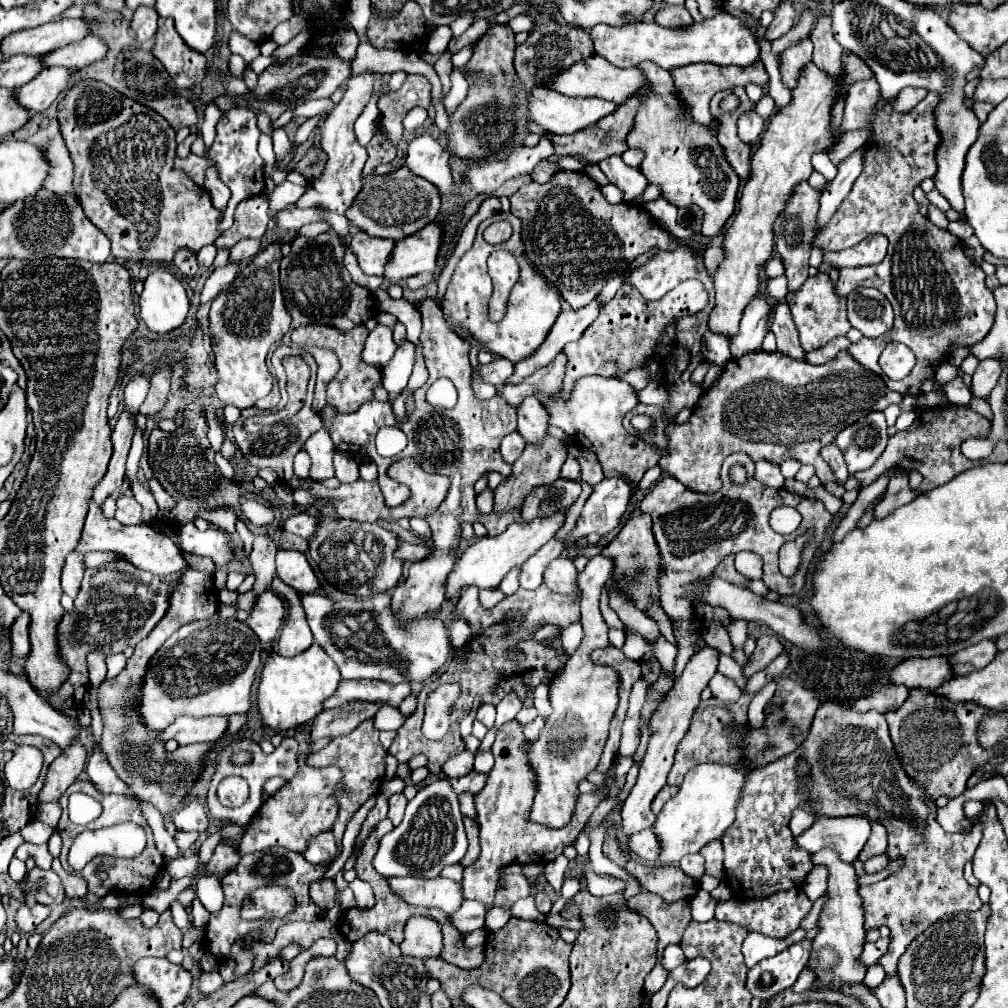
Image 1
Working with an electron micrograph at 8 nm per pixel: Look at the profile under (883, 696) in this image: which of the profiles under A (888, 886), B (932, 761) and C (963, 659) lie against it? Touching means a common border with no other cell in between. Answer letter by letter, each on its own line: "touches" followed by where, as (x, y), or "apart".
A: touches (867, 710)
B: touches (900, 705)
C: apart

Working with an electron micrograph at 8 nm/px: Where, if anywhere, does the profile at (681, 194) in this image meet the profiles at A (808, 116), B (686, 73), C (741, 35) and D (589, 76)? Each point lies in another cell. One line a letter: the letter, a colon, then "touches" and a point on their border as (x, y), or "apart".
A: touches (731, 217)
B: touches (686, 105)
C: touches (654, 64)
D: touches (644, 74)

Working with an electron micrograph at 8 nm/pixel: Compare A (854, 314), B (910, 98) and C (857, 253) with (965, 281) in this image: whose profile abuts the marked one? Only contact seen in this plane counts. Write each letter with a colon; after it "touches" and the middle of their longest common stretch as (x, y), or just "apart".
A: touches (889, 303)
B: touches (910, 109)
C: touches (860, 241)

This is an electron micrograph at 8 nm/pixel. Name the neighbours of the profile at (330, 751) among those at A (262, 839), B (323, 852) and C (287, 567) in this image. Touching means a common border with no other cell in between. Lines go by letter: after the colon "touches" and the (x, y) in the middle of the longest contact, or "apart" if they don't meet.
A: touches (335, 786)
B: touches (334, 840)
C: apart

